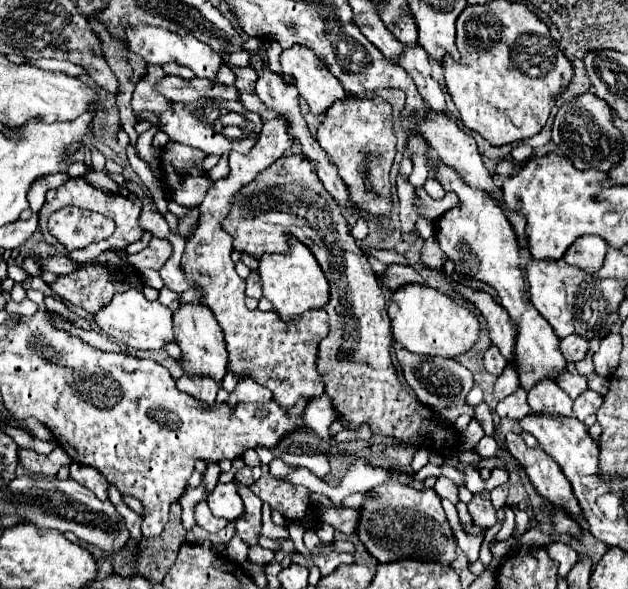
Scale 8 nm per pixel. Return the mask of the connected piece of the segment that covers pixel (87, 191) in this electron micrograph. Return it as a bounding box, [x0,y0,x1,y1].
[39,178,143,262]

